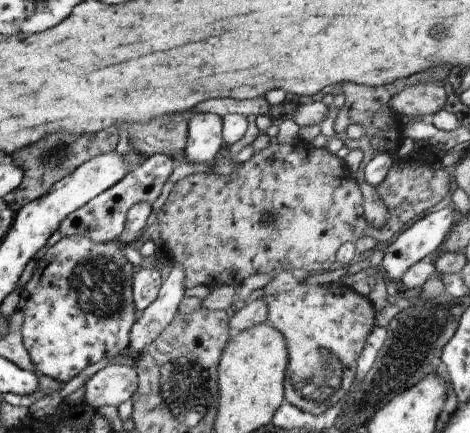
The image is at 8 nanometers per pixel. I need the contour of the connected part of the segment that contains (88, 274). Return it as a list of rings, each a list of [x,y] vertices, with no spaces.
[[[149,204],[133,206],[127,212],[123,233],[117,240],[103,243],[82,235],[70,235],[59,240],[37,261],[36,272],[30,282],[25,282],[16,308],[22,315],[22,346],[35,364],[37,375],[50,376],[58,382],[67,383],[88,366],[103,358],[117,357],[128,348],[130,331],[139,312],[132,290],[136,268],[125,257],[125,249],[140,238],[151,212],[152,206]]]

